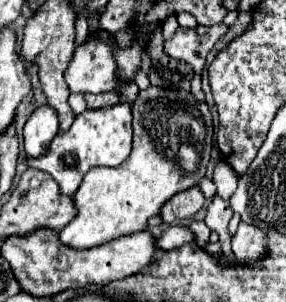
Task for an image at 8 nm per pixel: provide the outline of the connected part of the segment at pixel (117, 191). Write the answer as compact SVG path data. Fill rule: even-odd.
M149 86L147 90L141 90L141 96L137 96L133 104L133 152L125 164L117 168L109 166L97 166L91 168L79 190L73 196L77 216L59 232L59 240L77 250L95 248L101 244L107 244L115 238L123 238L135 232L141 232L147 228L147 220L157 216L161 206L171 200L177 192L189 190L205 178L211 142L213 142L213 124L211 124L211 112L205 102L199 102L193 98L191 92L173 92L157 86Z

